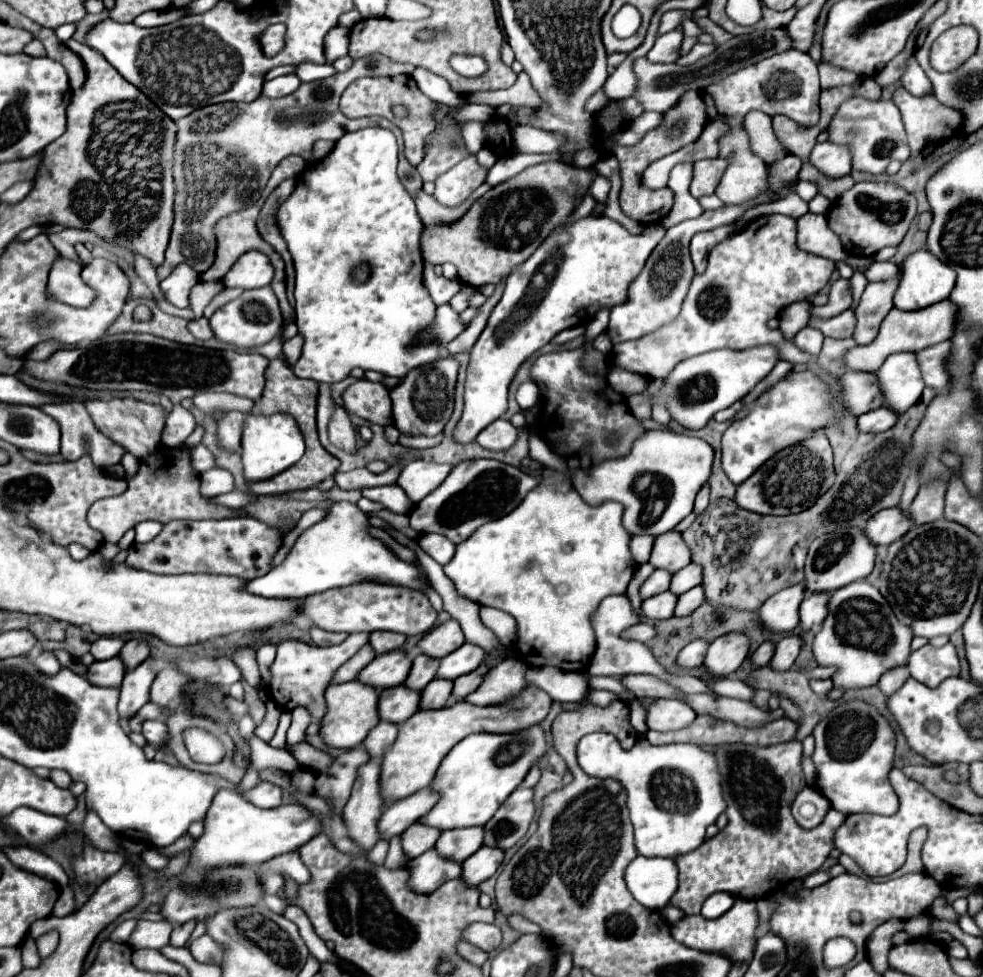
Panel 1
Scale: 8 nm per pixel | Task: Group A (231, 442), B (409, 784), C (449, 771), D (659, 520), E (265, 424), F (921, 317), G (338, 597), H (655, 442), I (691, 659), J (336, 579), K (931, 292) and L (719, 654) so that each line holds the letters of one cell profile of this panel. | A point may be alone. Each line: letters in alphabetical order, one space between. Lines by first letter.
A
B
C
D H
E
F
G
I
J
K
L

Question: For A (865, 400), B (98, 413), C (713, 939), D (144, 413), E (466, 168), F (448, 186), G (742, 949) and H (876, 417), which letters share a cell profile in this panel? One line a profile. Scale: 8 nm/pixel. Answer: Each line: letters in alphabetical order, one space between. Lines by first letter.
A
B D
C G
E F
H

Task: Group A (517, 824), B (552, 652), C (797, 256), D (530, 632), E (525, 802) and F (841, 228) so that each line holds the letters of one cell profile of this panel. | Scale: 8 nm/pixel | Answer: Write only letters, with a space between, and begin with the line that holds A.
A E
B D
C
F

